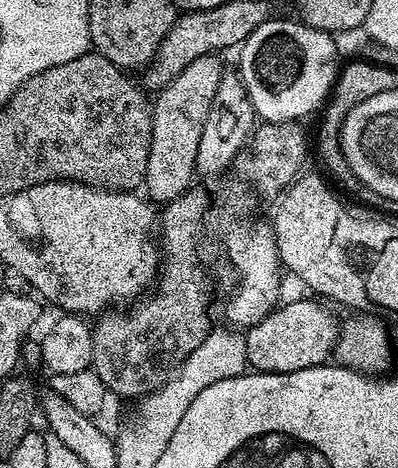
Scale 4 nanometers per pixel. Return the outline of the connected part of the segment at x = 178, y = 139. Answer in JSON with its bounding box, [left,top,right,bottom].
[142,53,226,203]

